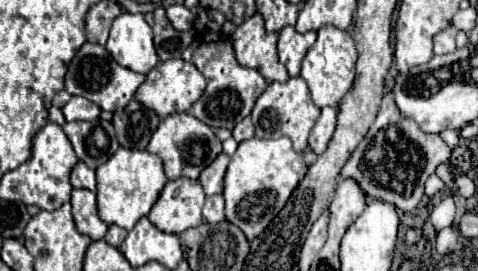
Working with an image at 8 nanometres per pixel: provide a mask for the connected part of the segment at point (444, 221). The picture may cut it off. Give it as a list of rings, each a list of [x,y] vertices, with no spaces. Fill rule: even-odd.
[[[447,195],[439,205],[435,205],[431,209],[431,215],[429,215],[433,227],[437,231],[441,231],[443,227],[449,227],[455,219],[455,201],[453,201],[453,195]]]

